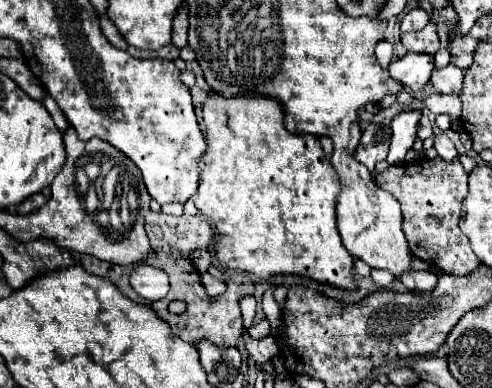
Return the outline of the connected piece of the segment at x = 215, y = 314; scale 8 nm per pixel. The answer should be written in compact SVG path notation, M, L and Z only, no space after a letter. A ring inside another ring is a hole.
M149 211L145 215L145 229L147 229L147 235L151 239L151 251L149 251L149 255L147 255L147 259L143 263L151 265L151 267L157 267L157 269L163 269L169 275L171 291L161 301L147 301L147 299L141 299L141 297L135 297L133 301L151 307L163 321L169 323L175 337L179 337L179 339L183 339L183 341L187 341L191 345L197 345L199 341L207 339L207 341L215 343L215 347L235 347L239 337L241 337L241 331L243 331L239 299L243 295L253 295L255 285L249 279L237 279L237 281L231 279L229 289L227 289L227 293L223 297L211 299L205 293L201 277L193 269L191 251L197 249L197 247L209 249L209 245L215 243L215 233L213 233L211 225L207 223L207 219L203 215L175 217L175 215L165 215L163 211L159 211L159 213ZM171 301L183 301L187 305L185 313L171 315L167 311L167 305Z

